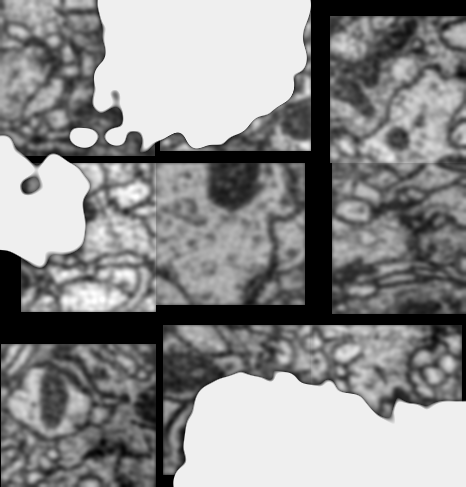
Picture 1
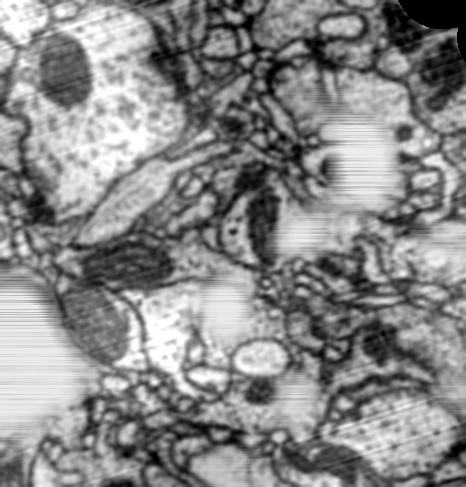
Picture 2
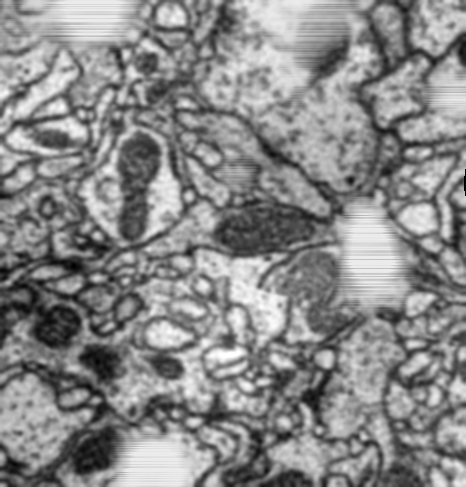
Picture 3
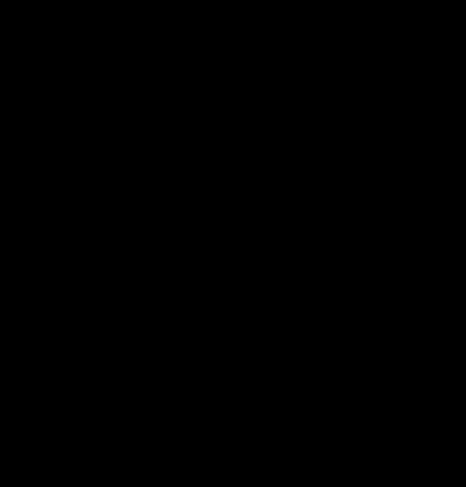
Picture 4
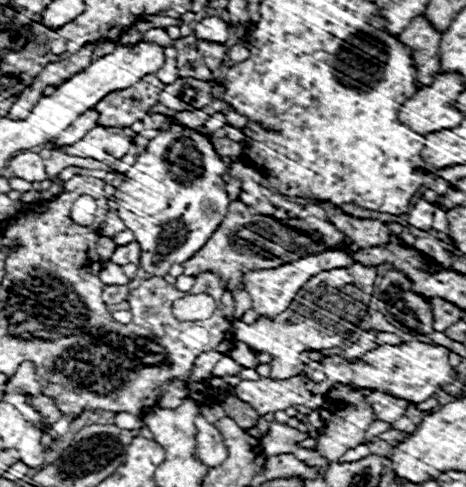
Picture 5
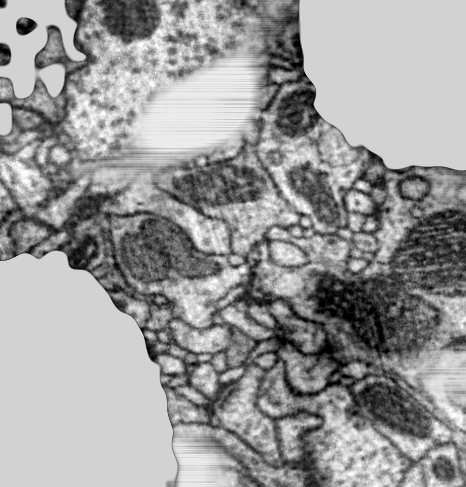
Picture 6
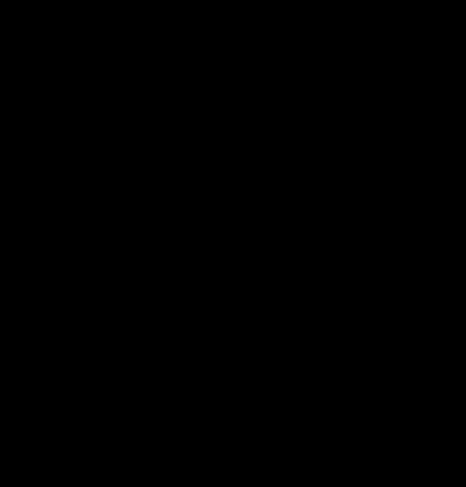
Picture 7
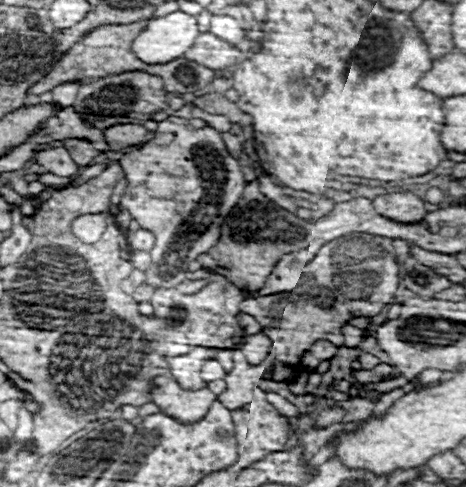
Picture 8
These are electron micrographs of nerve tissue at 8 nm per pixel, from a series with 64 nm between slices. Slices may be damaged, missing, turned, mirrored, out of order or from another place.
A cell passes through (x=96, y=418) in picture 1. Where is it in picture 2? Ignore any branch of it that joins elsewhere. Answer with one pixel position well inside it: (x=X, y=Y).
(x=209, y=234)

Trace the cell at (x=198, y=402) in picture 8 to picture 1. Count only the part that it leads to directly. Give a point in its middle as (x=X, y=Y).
(x=81, y=301)

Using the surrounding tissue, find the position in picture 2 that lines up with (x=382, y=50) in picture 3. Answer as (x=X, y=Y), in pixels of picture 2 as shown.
(x=9, y=89)

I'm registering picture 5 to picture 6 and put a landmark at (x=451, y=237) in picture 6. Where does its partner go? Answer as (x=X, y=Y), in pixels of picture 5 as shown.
(x=31, y=286)

